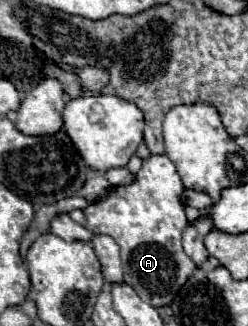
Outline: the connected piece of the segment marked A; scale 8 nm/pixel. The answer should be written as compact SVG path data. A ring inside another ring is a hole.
M148 156L138 172L138 178L128 184L128 186L116 186L114 190L110 190L110 194L94 204L90 204L84 214L86 214L86 228L92 234L108 234L112 236L120 250L122 250L122 266L124 266L124 282L130 284L142 300L150 302L154 308L160 306L168 306L172 304L174 296L178 294L178 290L182 288L182 284L190 278L190 274L194 274L196 264L184 254L182 250L182 232L188 226L186 214L184 214L184 204L182 204L182 180L174 168L174 164L170 162L168 156Z

